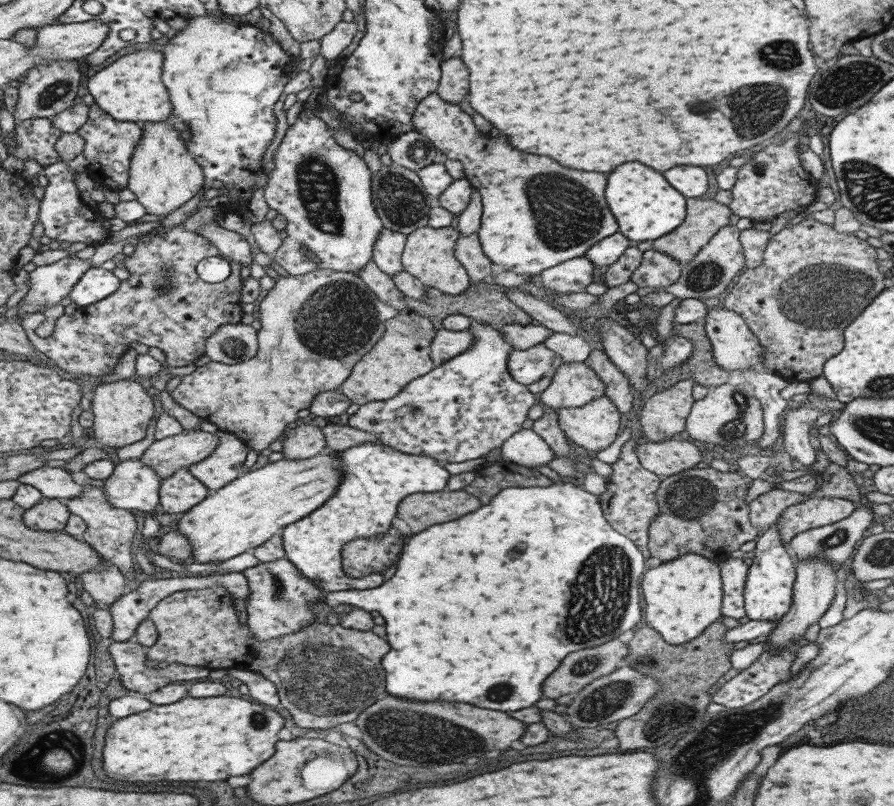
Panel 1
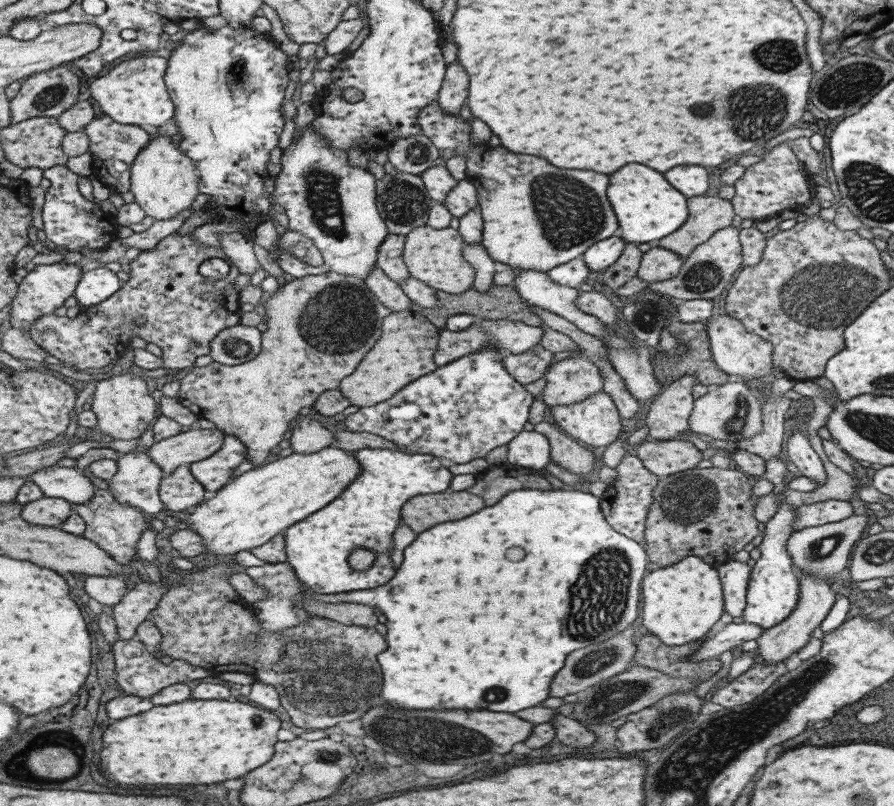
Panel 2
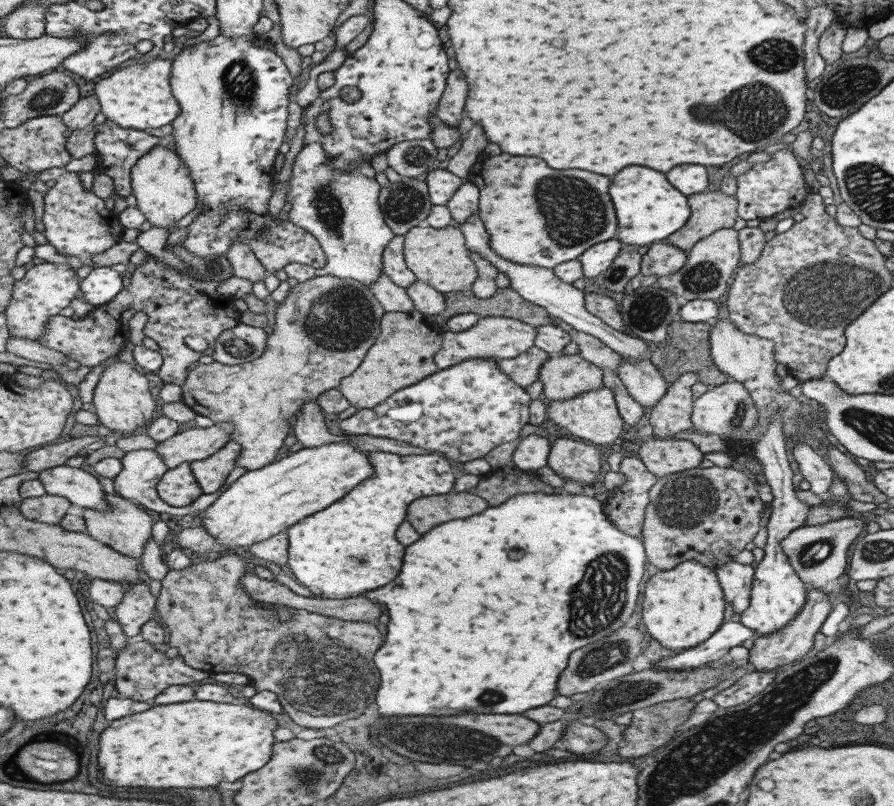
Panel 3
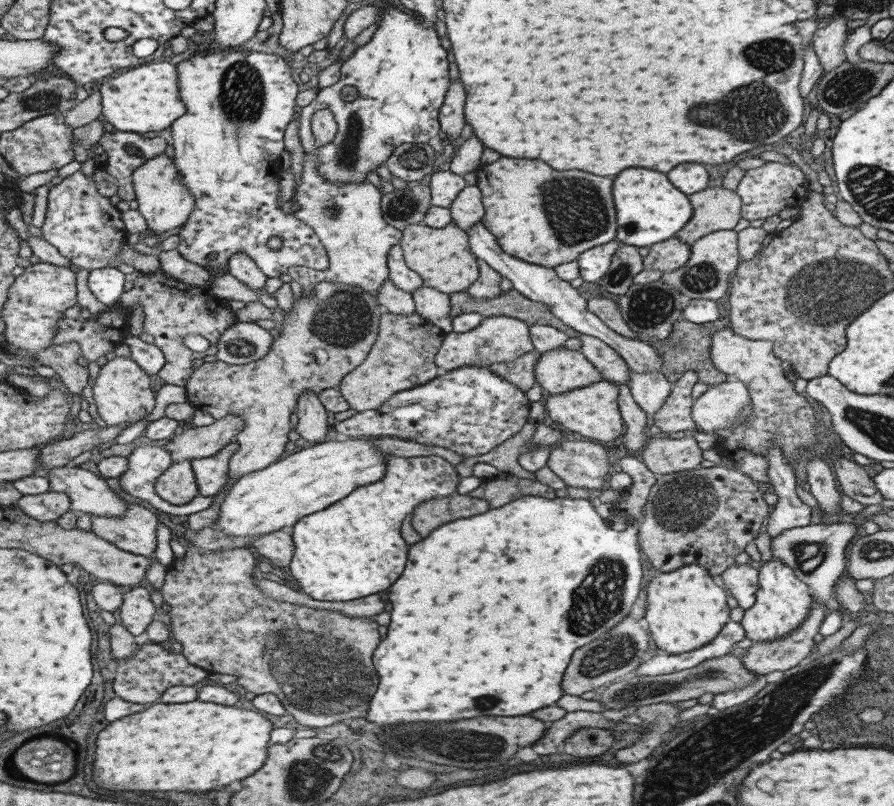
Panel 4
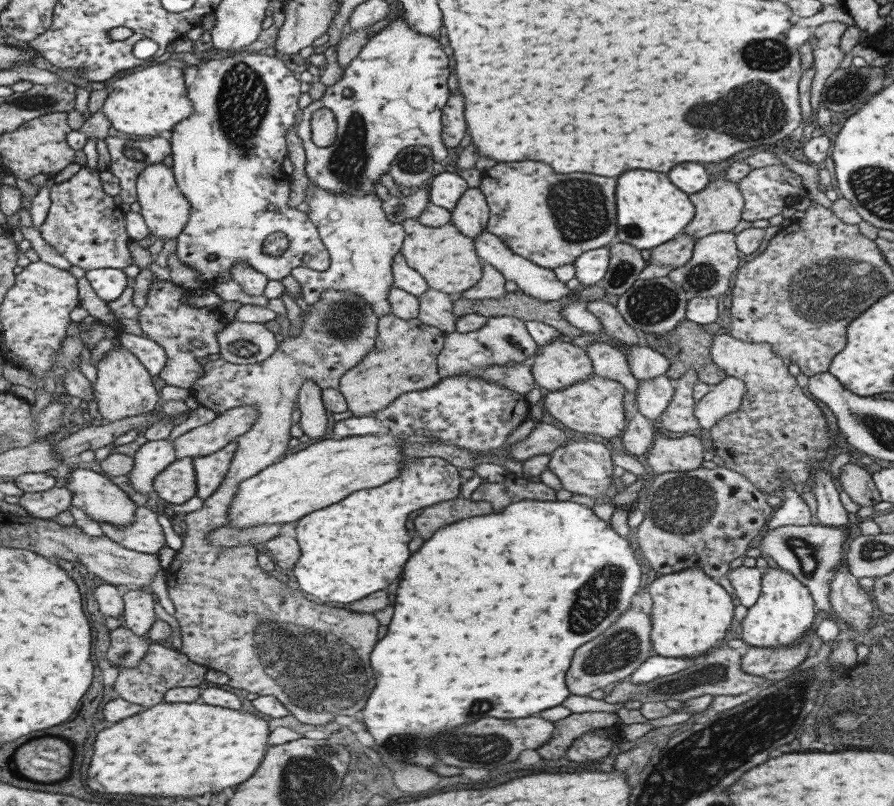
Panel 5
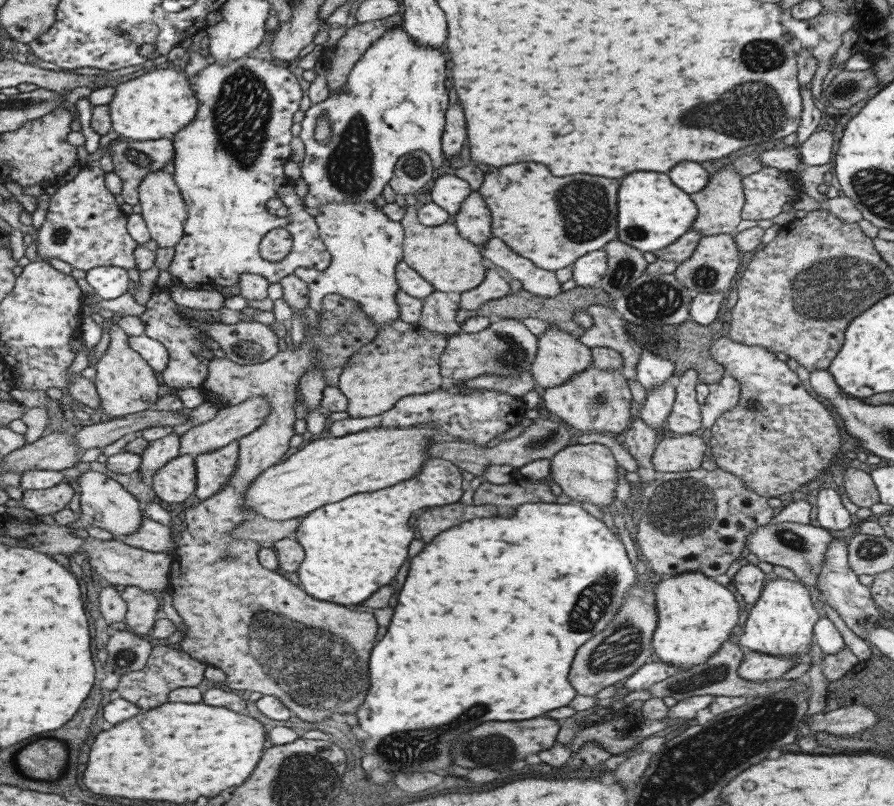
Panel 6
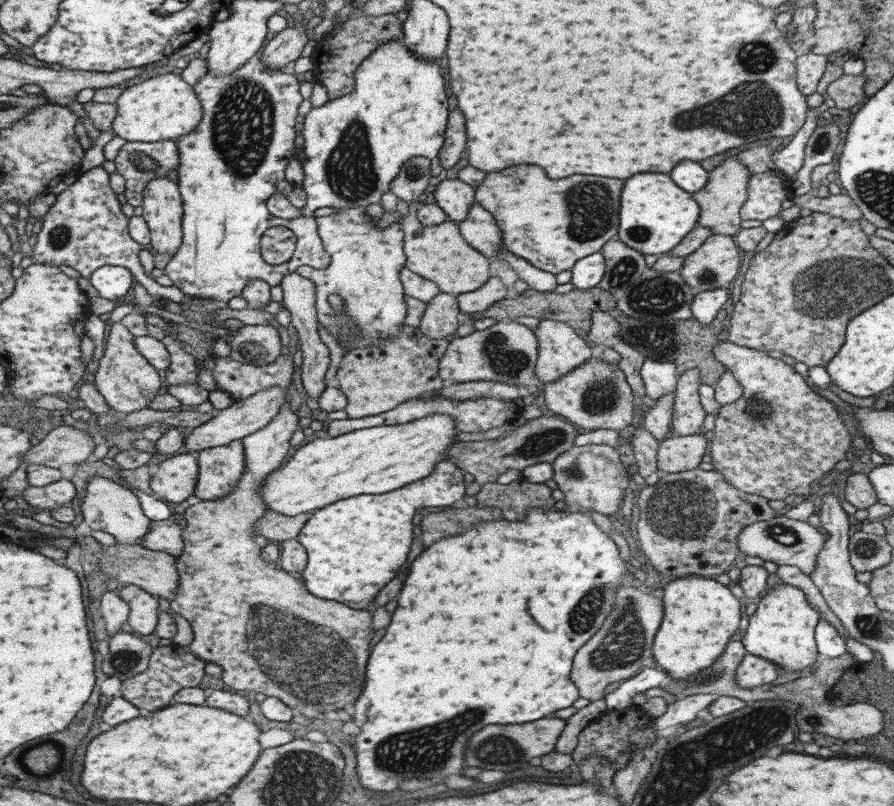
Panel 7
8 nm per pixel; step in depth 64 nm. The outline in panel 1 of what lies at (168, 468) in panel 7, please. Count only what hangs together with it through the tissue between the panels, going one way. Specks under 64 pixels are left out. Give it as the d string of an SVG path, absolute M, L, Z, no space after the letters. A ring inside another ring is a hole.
M182 467L172 474L172 477L161 482L159 503L166 512L185 513L209 494L209 489L192 476L189 467Z

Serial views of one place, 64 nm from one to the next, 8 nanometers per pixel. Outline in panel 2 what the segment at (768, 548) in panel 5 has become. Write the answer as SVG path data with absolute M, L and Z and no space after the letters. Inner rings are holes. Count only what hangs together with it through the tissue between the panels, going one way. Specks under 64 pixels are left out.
M858 509L848 518L792 532L786 541L786 548L798 575L804 572L804 574L814 574L820 578L835 580L846 568L850 550L860 540L862 532L869 527L871 521L869 515L863 515Z

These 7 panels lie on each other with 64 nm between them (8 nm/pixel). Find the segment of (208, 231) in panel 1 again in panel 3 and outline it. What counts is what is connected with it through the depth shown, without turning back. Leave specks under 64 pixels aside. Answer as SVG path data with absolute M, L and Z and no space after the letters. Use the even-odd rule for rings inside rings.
M242 242L235 243L228 250L224 262L232 268L232 273L236 277L244 278L252 284L264 281L268 276L264 266L254 256L254 252Z

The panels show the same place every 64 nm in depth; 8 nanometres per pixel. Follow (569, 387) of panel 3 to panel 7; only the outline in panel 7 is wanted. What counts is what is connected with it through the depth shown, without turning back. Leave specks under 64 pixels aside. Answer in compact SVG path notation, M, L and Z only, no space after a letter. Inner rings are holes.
M543 320L533 331L538 348L534 373L544 384L560 379L592 357L589 344L568 323Z

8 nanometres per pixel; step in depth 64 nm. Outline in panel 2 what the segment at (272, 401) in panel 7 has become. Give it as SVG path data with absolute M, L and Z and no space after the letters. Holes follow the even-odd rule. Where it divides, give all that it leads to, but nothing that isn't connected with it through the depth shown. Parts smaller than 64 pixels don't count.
M201 429L181 432L154 442L147 450L154 463L160 465L164 477L172 474L180 465L191 465L212 456L224 444L222 429Z

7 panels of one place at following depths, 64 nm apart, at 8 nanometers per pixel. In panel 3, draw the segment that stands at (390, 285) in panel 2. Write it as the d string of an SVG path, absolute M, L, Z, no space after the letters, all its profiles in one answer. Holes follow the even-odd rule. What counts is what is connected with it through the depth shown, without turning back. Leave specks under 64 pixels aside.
M384 273L377 282L370 285L370 290L386 313L409 313L415 308L414 301L406 293L406 289L391 282Z

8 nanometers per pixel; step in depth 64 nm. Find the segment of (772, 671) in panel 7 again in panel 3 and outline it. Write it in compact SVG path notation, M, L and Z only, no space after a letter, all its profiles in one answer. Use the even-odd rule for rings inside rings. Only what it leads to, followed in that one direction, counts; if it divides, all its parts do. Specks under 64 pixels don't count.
M806 588L806 604L800 610L800 614L782 630L774 632L774 634L758 636L752 649L749 650L748 665L758 672L768 672L768 670L776 670L781 666L786 666L786 664L794 664L796 660L811 655L811 649L814 646L814 634L820 632L822 623L830 611L831 606L827 592L816 590L816 588Z

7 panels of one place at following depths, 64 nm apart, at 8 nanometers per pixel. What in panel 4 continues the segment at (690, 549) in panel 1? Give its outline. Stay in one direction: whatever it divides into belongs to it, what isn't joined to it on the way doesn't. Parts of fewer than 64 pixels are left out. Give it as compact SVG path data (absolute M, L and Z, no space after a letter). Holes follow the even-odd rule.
M700 466L694 470L657 475L656 483L652 486L645 504L645 517L639 524L640 548L650 564L660 572L672 572L680 566L696 564L718 580L724 570L735 564L734 558L742 554L744 548L758 537L764 518L771 510L772 506L764 501L760 486L754 483L750 476L734 468Z

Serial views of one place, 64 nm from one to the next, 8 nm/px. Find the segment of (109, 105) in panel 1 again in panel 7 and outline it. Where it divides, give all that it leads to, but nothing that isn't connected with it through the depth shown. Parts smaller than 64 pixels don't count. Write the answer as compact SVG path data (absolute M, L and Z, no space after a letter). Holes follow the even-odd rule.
M175 73L157 74L143 82L127 87L116 100L116 114L111 130L128 142L178 141L190 134L202 120L204 111L192 86Z

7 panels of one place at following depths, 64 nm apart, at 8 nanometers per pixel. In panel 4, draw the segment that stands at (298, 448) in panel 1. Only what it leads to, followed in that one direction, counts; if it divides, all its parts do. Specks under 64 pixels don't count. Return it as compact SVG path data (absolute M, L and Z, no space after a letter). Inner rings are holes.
M304 389L302 395L298 397L296 413L299 421L294 429L300 434L300 437L306 440L307 446L329 440L326 437L328 434L328 411L318 398L318 393Z

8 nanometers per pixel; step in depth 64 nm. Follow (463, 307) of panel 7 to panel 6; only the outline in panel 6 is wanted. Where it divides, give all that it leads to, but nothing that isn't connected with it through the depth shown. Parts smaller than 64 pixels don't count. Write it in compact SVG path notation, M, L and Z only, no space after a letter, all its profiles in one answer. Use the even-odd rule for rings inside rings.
M487 270L485 280L476 288L462 292L459 308L476 310L488 300L496 300L509 294L509 283L494 270Z

